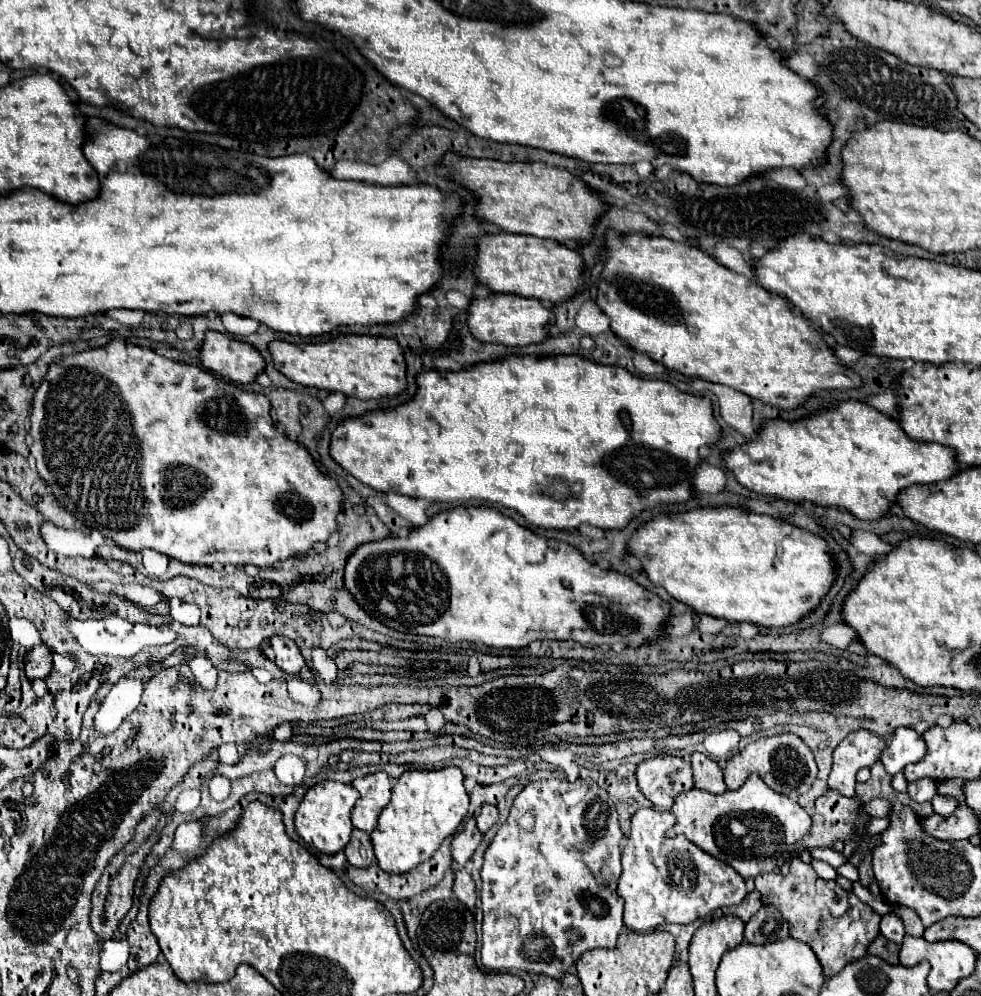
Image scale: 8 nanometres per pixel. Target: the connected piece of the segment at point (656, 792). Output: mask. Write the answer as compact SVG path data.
M654 756L636 768L640 792L660 808L670 810L680 792L694 788L690 762L678 756Z

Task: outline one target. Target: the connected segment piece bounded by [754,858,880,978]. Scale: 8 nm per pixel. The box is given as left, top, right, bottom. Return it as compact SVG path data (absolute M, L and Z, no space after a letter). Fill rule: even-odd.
M794 858L786 870L758 874L754 882L756 890L762 896L762 902L770 902L782 912L790 924L790 936L814 950L822 964L824 978L834 976L846 964L862 958L868 944L880 934L880 914L876 914L868 904L860 902L854 892L844 892L836 882L822 880L814 868L810 864L804 864L800 858ZM824 902L831 914L824 908Z

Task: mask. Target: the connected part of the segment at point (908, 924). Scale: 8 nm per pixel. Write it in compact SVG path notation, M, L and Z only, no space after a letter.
M894 906L894 912L900 916L900 920L904 922L905 933L908 936L920 937L924 934L926 926L918 917L916 912L912 912L912 908L904 908L904 906Z

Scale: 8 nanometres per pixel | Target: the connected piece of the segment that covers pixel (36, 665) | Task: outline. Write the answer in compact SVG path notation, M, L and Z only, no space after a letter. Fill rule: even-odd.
M40 644L32 650L28 650L24 658L24 672L28 680L36 678L46 678L52 670L52 650L46 644Z

